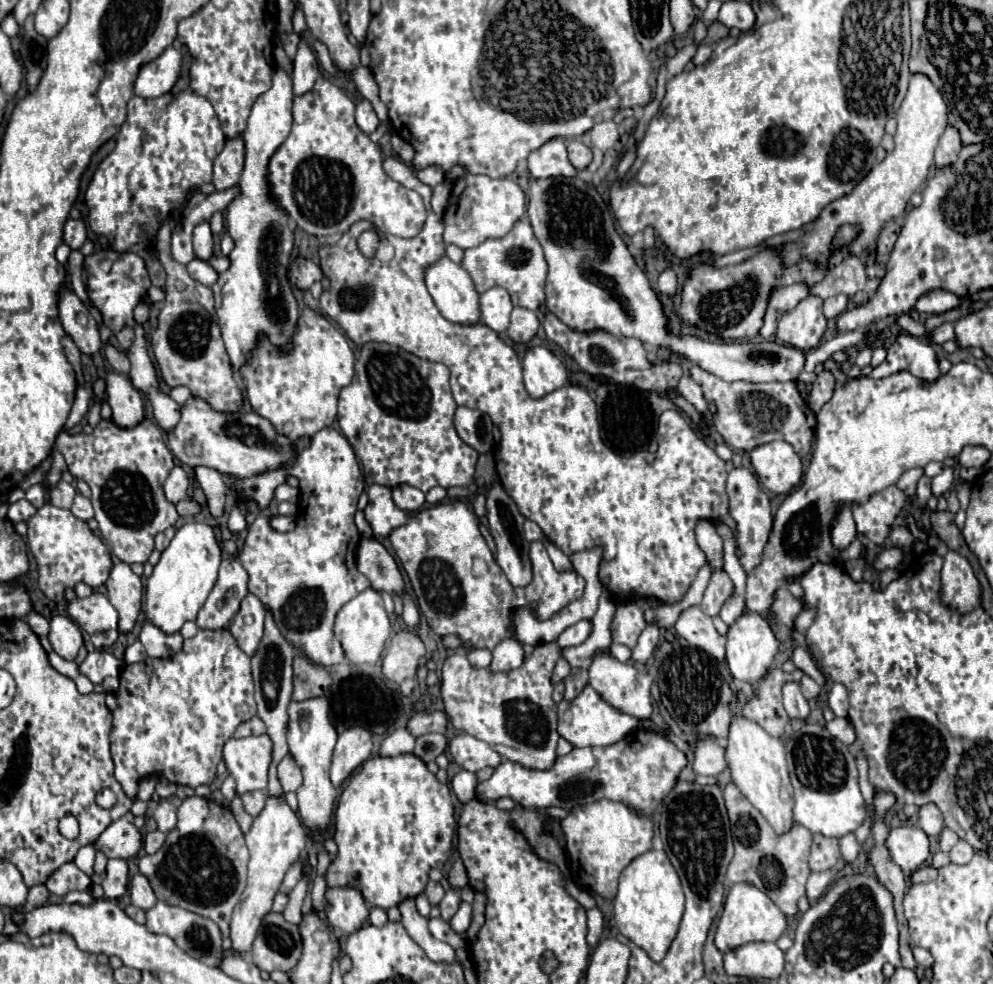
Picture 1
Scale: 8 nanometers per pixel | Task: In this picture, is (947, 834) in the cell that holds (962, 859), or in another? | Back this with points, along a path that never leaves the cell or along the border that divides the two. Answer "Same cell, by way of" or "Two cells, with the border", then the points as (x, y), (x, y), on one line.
Two cells, with the border (949, 852), (952, 850), (952, 847), (955, 847), (958, 844), (958, 841), (961, 840)

